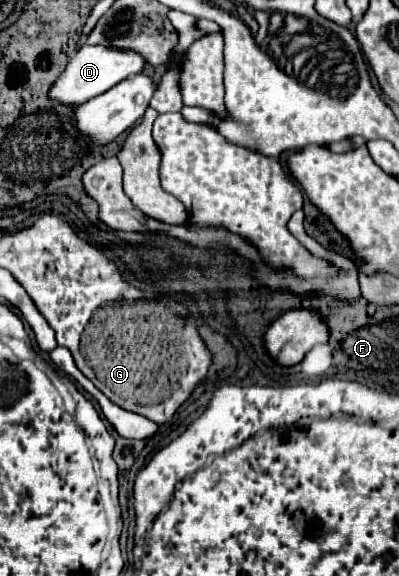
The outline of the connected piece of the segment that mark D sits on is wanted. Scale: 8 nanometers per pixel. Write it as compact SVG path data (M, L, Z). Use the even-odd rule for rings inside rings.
M84 46L68 60L64 72L54 80L54 84L48 90L48 100L58 102L62 106L78 108L90 98L104 94L124 78L142 72L142 68L144 60L140 60L134 52L120 52L118 48L104 48L104 46Z

